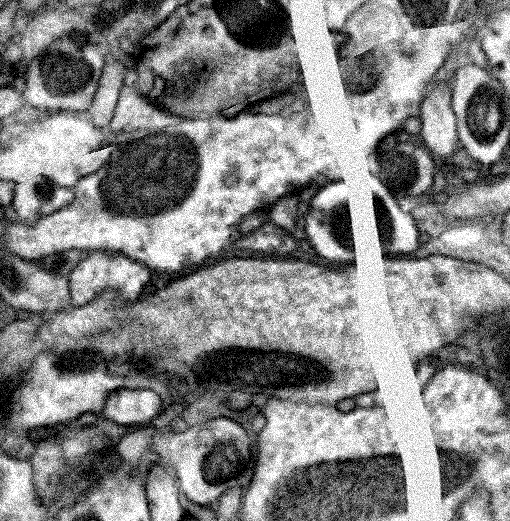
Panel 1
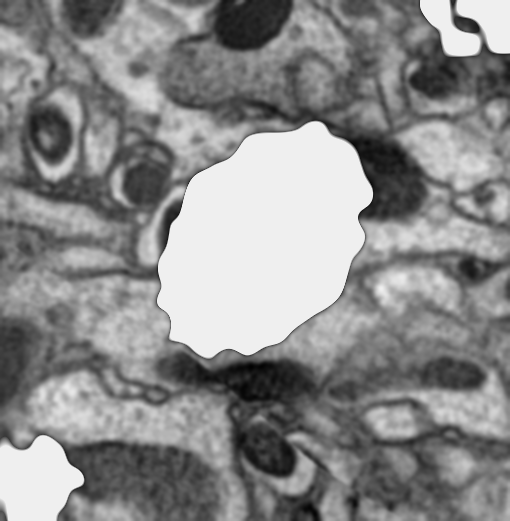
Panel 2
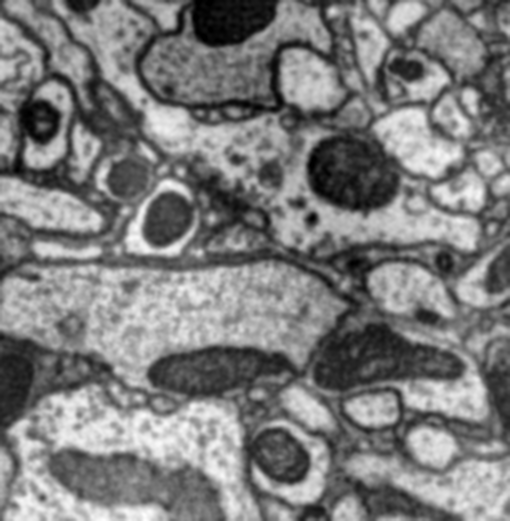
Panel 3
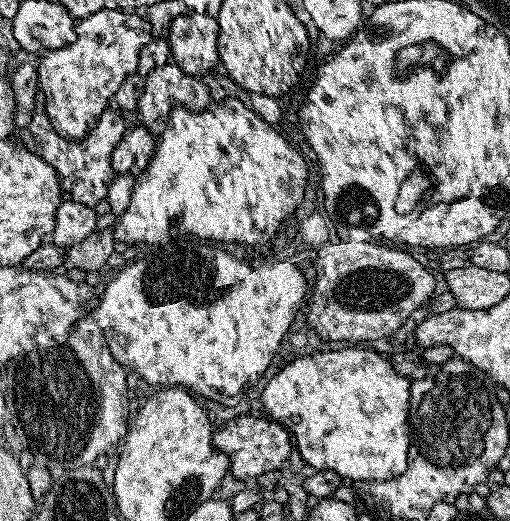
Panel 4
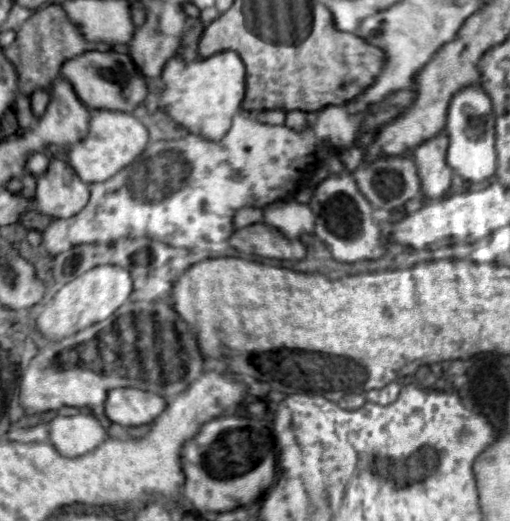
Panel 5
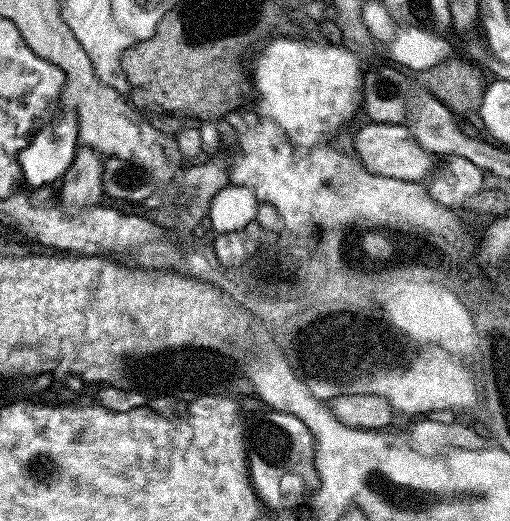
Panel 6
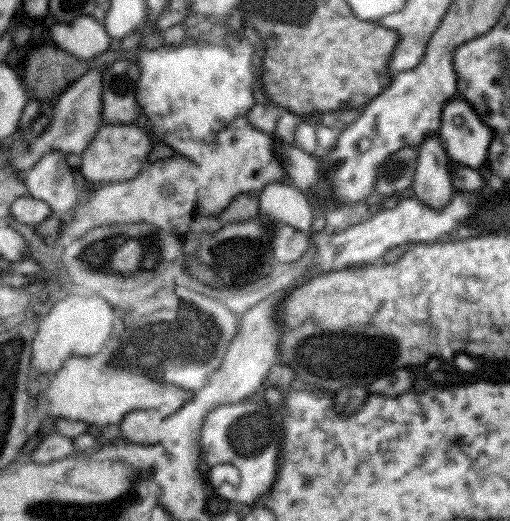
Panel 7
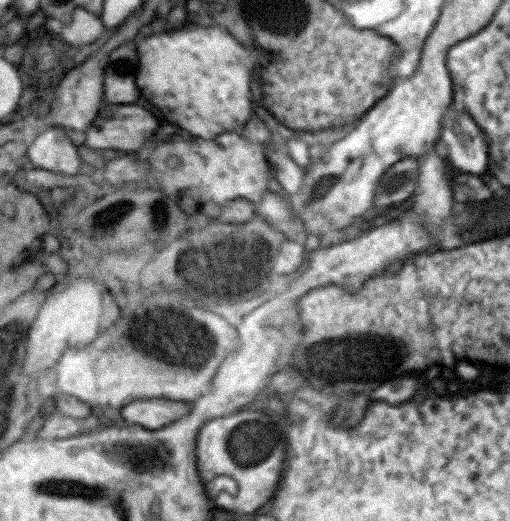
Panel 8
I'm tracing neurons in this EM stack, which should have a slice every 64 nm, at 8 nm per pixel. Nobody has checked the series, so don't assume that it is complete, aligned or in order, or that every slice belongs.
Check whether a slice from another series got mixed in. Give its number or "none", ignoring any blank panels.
4

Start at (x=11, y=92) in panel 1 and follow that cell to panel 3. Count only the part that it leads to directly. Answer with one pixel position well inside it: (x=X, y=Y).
(x=469, y=97)

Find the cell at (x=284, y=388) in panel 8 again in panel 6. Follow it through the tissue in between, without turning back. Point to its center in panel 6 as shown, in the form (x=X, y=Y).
(x=243, y=387)

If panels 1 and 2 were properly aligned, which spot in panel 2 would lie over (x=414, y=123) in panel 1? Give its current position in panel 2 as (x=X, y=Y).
(x=128, y=137)

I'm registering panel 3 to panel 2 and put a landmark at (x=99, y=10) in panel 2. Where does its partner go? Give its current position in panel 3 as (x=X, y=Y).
(x=90, y=0)

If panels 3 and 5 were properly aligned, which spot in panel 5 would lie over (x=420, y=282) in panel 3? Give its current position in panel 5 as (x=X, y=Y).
(x=86, y=284)

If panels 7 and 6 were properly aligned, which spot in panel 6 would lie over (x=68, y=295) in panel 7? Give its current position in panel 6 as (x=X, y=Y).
(x=440, y=287)

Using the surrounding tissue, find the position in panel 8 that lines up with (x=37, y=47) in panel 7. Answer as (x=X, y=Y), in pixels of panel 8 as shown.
(x=32, y=38)

